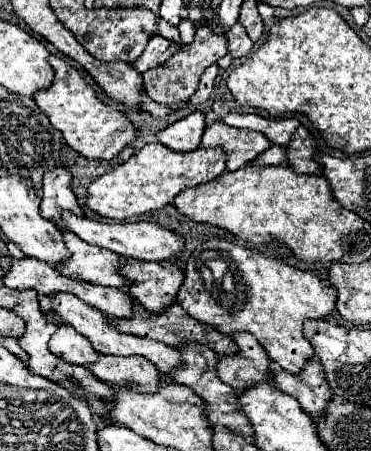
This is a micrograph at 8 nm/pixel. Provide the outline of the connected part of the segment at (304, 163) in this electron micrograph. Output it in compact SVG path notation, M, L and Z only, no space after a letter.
M299 126L293 132L285 148L287 148L287 164L297 174L321 174L321 166L313 160L315 138L303 126Z

